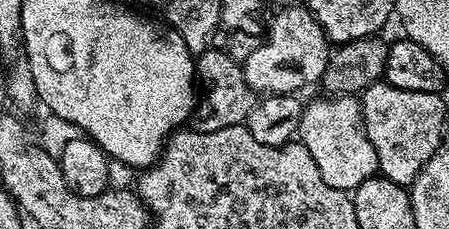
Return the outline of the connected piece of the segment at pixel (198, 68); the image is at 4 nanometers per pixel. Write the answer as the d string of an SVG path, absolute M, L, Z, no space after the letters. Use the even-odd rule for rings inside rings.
M208 48L198 55L195 64L197 101L189 119L190 129L197 132L217 132L221 128L241 126L248 112L255 106L256 93L245 84L243 67L227 53L226 49Z

